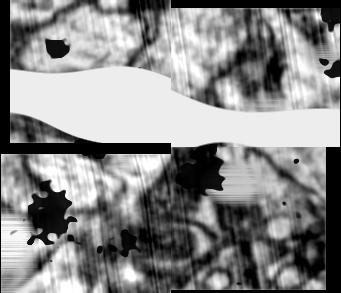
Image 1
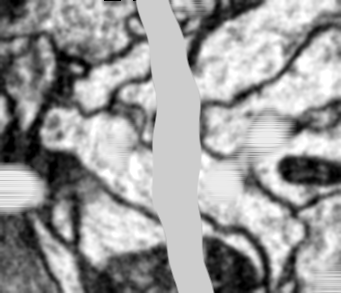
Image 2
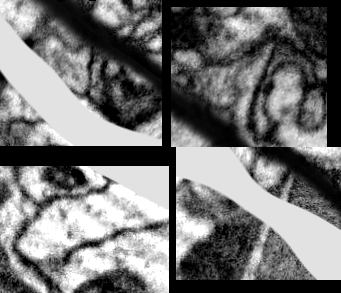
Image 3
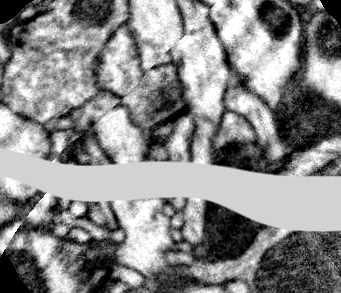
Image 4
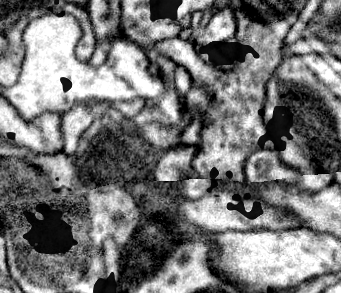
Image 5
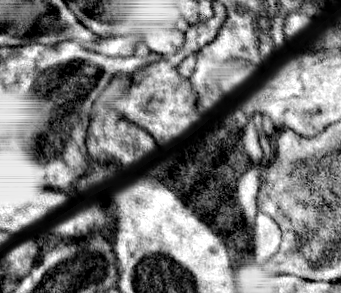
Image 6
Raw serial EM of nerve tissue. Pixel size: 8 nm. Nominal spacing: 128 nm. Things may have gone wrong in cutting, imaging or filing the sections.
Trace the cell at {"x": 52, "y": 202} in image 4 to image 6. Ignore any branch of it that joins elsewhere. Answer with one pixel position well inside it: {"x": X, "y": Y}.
{"x": 157, "y": 40}

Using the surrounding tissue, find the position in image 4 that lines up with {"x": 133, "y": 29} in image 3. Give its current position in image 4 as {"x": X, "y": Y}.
{"x": 52, "y": 218}

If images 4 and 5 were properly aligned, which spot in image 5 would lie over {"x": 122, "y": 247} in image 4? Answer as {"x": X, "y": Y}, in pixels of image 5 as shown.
{"x": 139, "y": 51}

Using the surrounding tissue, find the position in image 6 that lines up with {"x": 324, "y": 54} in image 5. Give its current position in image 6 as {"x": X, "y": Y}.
{"x": 44, "y": 43}

